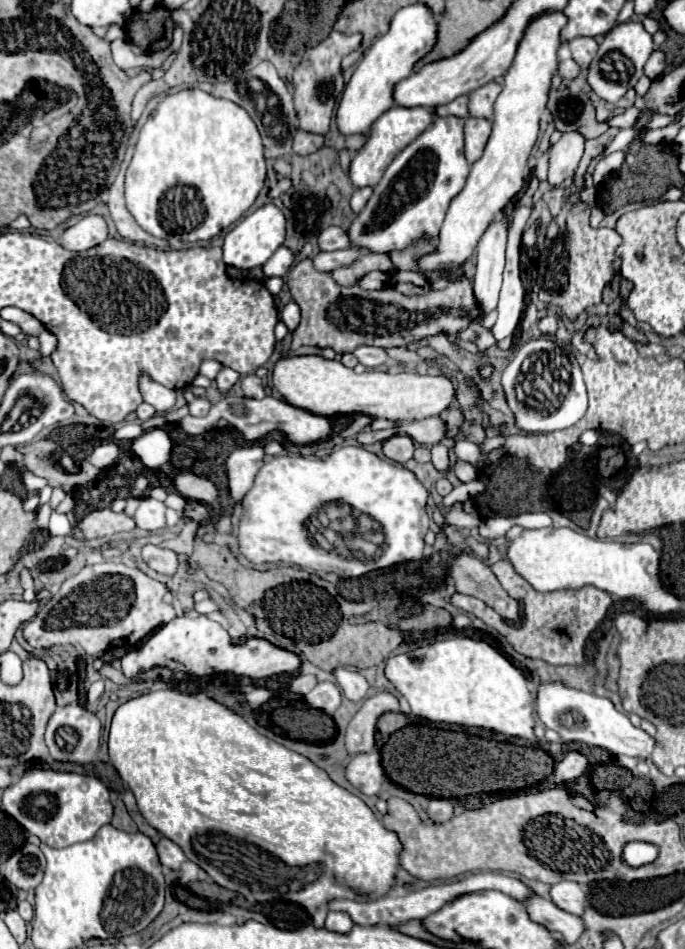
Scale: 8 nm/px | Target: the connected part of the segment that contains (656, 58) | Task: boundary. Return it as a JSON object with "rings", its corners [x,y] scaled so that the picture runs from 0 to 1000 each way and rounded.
{"rings":[[[956,52],[942,68],[942,79],[947,83],[959,83],[968,77],[968,73],[971,73],[971,56],[965,52]]]}

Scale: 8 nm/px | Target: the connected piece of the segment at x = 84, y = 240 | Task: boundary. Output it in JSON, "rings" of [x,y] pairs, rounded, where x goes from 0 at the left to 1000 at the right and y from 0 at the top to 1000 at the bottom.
{"rings":[[[124,227],[112,237],[101,239],[86,256],[101,264],[127,264],[156,252],[156,235],[147,227]]]}

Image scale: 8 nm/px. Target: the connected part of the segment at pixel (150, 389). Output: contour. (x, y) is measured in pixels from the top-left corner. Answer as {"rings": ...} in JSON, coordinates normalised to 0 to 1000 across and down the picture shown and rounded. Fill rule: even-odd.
{"rings":[[[206,397],[206,416],[209,416],[209,423],[223,427],[232,435],[244,435],[255,429],[255,412],[247,410],[247,408],[238,408],[226,401],[220,401],[218,397]]]}

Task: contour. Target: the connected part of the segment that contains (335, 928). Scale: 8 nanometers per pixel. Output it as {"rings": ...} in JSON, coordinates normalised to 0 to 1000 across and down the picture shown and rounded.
{"rings":[[[480,960],[477,970],[474,970],[474,979],[486,981],[486,983],[509,983],[515,979],[515,975],[518,975],[515,968],[504,960]]]}

